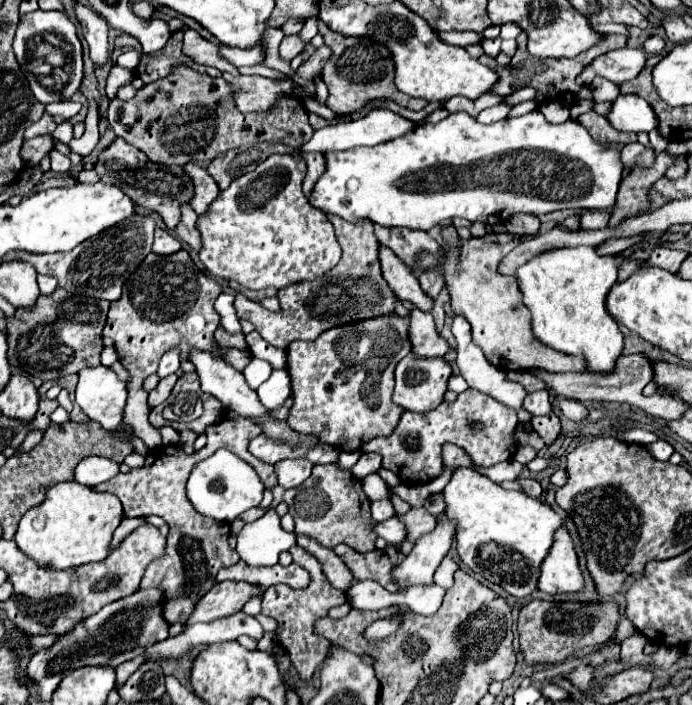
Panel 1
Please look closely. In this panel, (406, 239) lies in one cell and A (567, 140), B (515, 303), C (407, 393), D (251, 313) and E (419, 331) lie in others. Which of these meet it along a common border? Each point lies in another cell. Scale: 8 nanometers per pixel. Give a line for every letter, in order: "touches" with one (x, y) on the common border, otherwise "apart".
A: touches (399, 226)
B: touches (421, 252)
C: apart
D: touches (374, 233)
E: apart

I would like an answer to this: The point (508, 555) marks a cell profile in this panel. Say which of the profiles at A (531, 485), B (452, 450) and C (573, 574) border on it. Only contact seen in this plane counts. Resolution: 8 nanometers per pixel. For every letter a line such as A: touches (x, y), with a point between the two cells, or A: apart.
A: touches (530, 495)
B: touches (464, 466)
C: touches (545, 555)

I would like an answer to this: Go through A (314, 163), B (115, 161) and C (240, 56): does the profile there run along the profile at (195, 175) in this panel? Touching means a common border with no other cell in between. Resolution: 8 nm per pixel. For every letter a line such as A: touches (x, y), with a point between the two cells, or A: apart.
A: apart
B: touches (190, 181)
C: apart

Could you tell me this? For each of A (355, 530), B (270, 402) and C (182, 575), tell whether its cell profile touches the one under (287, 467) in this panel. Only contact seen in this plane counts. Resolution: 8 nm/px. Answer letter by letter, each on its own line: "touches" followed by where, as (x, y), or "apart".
A: touches (297, 486)
B: apart
C: touches (275, 474)

